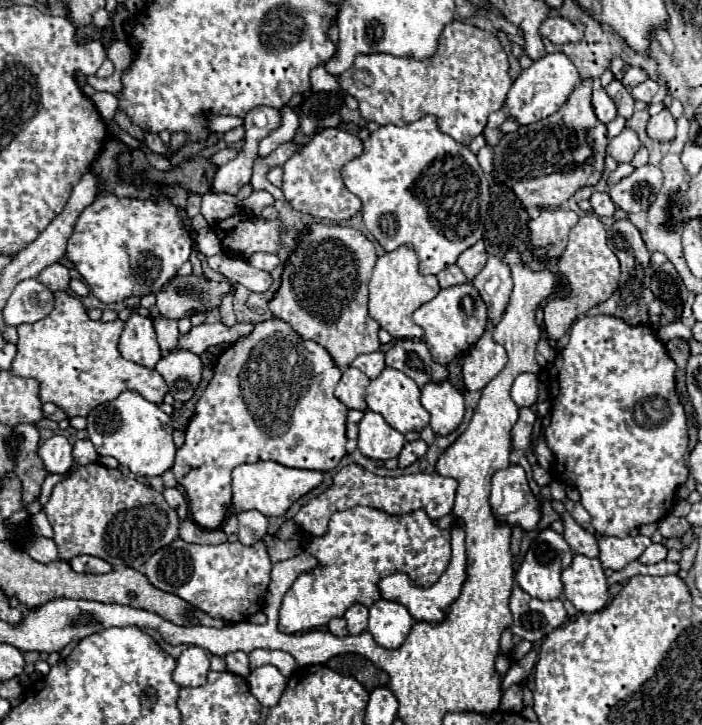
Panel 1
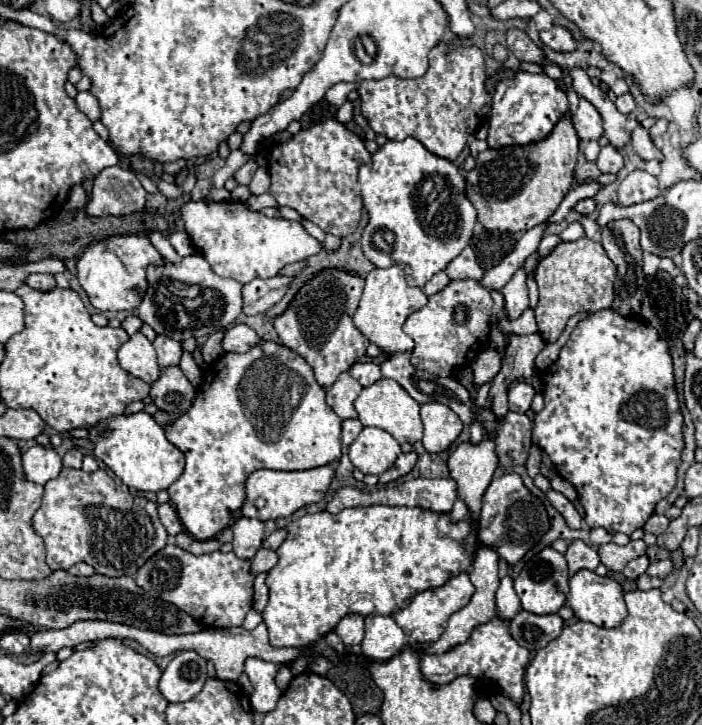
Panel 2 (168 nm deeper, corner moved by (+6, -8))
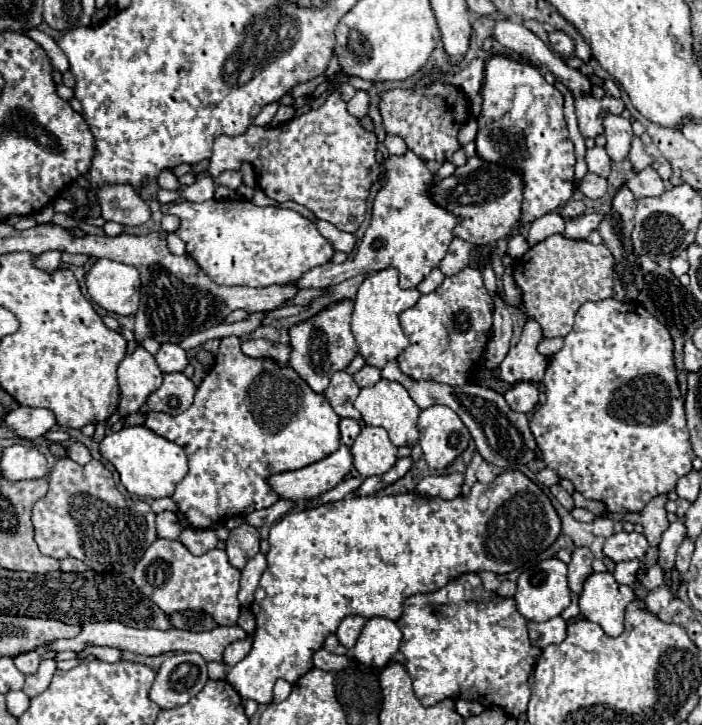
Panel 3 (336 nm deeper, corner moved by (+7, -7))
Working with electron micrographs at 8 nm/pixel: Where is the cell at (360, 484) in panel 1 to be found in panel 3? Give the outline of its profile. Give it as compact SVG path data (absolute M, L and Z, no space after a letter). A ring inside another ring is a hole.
M452 473L452 475L430 475L424 477L414 493L420 497L440 497L440 499L456 499L460 495L460 487L462 487L464 475L460 473Z

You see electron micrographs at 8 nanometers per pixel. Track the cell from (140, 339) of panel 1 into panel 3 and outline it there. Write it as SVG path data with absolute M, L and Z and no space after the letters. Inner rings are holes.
M138 345L134 353L120 361L118 383L122 397L118 413L126 417L145 407L146 397L162 383L162 371L156 367L154 357L142 345Z

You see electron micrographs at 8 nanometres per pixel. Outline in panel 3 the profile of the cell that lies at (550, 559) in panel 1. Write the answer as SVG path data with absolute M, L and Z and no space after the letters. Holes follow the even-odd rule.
M558 557L542 561L536 569L524 571L518 577L518 591L516 591L516 607L522 617L530 621L548 621L552 617L558 617L572 601L572 591L568 587L566 579L566 563L562 563Z

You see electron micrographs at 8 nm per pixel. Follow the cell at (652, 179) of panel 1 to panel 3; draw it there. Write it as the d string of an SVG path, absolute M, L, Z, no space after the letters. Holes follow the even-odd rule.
M646 167L640 173L632 175L630 179L626 179L624 185L634 193L634 199L654 197L654 195L664 193L664 181L660 179L660 175L652 167Z

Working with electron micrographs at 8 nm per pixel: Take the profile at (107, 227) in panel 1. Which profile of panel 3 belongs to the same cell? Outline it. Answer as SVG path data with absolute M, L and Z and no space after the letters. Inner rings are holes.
M98 259L86 273L88 295L108 313L134 315L140 295L140 273L132 265Z

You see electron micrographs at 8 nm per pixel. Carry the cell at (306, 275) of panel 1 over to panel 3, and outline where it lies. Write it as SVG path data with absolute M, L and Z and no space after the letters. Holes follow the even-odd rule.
M342 299L326 309L322 309L318 315L294 325L288 329L290 335L290 367L312 387L312 391L322 393L332 375L336 371L342 371L350 365L350 361L358 355L358 347L354 343L354 335L350 331L350 315L352 315L354 301L352 299Z

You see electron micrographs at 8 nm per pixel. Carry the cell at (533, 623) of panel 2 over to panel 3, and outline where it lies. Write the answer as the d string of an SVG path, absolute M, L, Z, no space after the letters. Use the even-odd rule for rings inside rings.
M554 617L548 619L544 623L536 623L536 621L528 621L528 639L534 647L544 649L552 643L562 643L566 637L566 621L562 617Z

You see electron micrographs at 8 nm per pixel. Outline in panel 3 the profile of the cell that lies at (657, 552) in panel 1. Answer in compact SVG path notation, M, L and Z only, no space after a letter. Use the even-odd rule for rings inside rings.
M632 559L632 561L624 561L624 563L618 563L616 569L614 569L614 579L618 583L624 583L624 585L632 585L634 579L636 579L636 571L640 567L640 559Z

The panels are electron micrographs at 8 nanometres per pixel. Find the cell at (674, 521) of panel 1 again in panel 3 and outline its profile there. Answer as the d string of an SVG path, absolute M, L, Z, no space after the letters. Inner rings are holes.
M678 517L676 523L672 523L664 535L662 535L662 541L658 545L660 549L660 559L658 559L658 565L662 565L666 569L666 581L670 579L670 571L674 567L674 557L676 557L676 549L678 545L686 539L686 525L684 525L684 519L686 517Z

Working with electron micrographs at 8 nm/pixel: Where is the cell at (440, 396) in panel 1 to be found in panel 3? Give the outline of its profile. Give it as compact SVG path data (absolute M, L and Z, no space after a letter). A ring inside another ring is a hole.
M428 407L418 417L420 445L432 469L448 467L470 443L470 433L450 407Z

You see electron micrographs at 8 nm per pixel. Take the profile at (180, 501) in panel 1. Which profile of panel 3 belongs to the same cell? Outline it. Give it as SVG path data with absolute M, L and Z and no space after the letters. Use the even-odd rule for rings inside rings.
M162 511L156 515L156 529L158 529L158 537L162 537L162 539L178 539L182 525L180 525L176 513Z

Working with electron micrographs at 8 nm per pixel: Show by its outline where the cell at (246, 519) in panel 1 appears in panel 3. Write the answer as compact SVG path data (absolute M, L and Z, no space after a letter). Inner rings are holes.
M242 523L240 527L230 531L230 537L226 541L226 553L234 567L244 569L244 565L258 553L260 535L258 529L250 523Z

